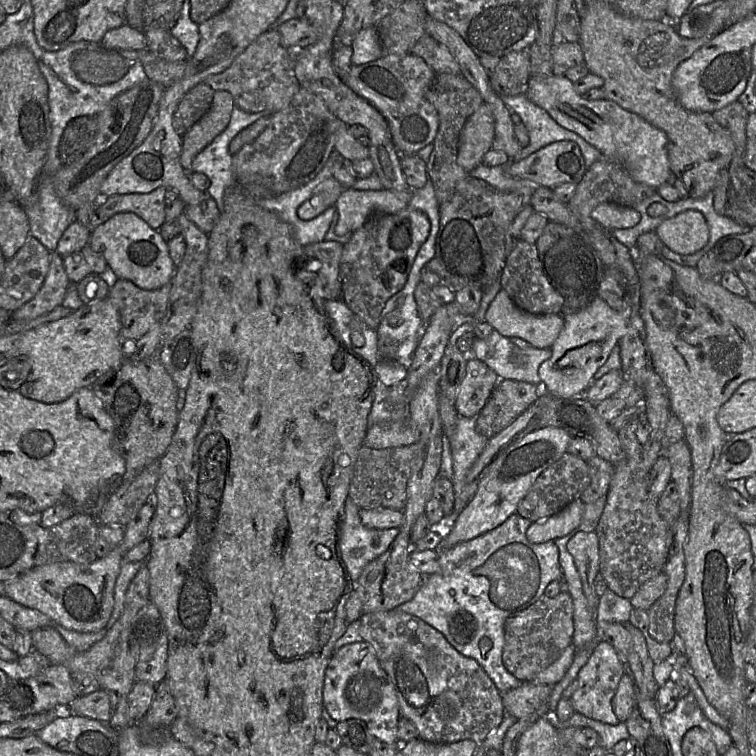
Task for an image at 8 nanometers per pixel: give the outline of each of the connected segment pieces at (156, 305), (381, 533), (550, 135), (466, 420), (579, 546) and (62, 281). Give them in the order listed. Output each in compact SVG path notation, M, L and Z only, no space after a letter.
M118 279L107 298L117 307L122 341L142 338L155 324L162 323L169 305L171 281L154 290L144 290L129 280Z
M351 498L345 501L345 515L339 529L339 549L351 580L356 583L365 566L388 550L400 533L400 528L374 529L364 526L359 516L360 507Z
M526 94L500 97L511 113L521 117L529 135L529 144L522 147L516 158L512 160L524 159L542 147L562 140L570 140L578 144L586 169L603 157L593 145L577 133L562 127L546 110L529 100Z
M460 416L451 435L451 453L453 459L453 487L455 497L460 495L464 486L466 475L474 462L483 451L487 439L483 437L476 427L476 416Z
M578 532L567 542L567 551L572 555L579 572L583 593L588 607L596 620L599 597L593 587L599 573L599 539L595 532Z
M50 252L49 269L40 289L31 300L11 313L11 319L31 320L62 305L70 283L63 266L63 257L56 252Z

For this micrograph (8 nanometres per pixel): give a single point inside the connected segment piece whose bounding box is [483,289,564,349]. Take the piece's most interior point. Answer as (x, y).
(540, 330)

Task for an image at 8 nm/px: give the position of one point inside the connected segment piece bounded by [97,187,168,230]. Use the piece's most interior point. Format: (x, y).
(150, 207)

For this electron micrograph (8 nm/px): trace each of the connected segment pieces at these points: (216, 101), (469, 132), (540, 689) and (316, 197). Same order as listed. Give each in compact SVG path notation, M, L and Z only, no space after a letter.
M215 91L206 114L182 136L180 163L188 175L193 172L192 162L229 124L235 107L233 96L227 91Z
M483 103L465 122L459 137L457 163L466 171L482 163L485 153L492 149L495 132L495 119L490 107Z
M521 682L518 687L501 693L506 715L519 720L535 712L547 714L552 686Z
M333 176L320 183L309 200L298 208L298 216L311 220L336 204L344 187Z

